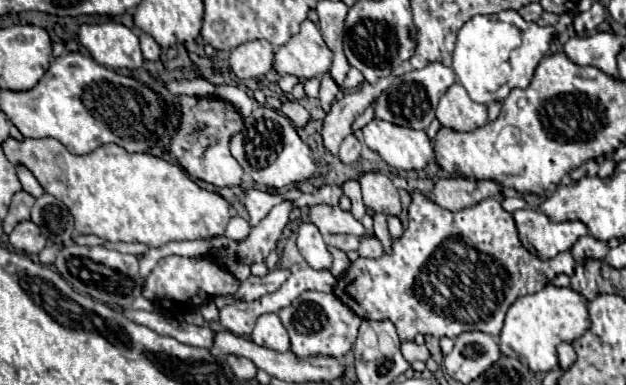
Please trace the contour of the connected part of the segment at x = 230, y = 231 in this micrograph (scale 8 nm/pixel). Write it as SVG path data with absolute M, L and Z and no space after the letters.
M235 216L235 218L231 218L231 222L225 228L225 236L229 240L243 240L243 238L247 238L249 230L251 230L249 222L243 220L243 218L239 218L239 216Z

